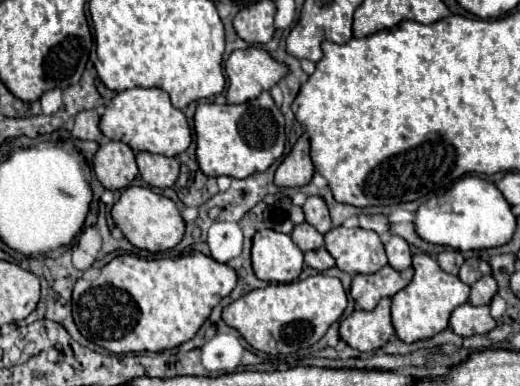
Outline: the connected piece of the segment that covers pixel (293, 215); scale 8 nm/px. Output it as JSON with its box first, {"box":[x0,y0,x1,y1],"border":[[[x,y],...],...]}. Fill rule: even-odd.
{"box":[264,197,304,233],"border":[[[280,197],[272,207],[264,211],[264,223],[280,233],[292,233],[298,223],[304,223],[302,207],[296,207],[290,197]]]}

